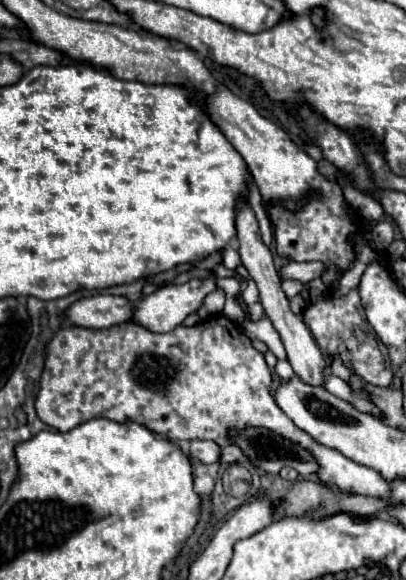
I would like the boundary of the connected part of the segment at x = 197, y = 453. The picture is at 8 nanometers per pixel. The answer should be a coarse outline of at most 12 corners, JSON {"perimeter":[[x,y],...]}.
{"perimeter":[[192,439],[190,455],[202,463],[216,463],[220,447],[214,441]]}

